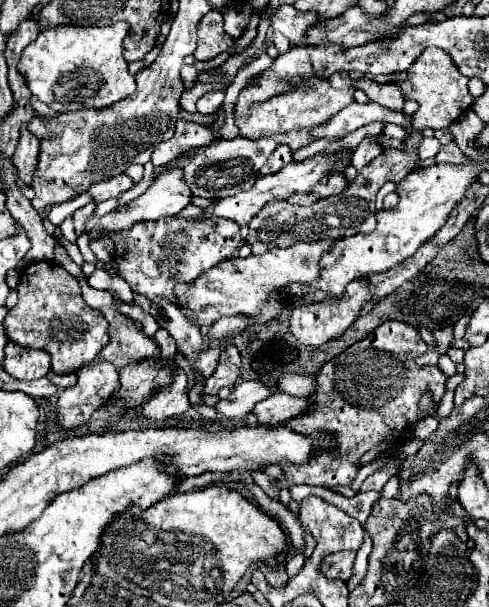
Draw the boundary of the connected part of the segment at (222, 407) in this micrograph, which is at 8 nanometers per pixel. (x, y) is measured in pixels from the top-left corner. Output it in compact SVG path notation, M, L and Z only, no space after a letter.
M242 382L234 386L228 400L218 400L214 404L214 410L224 418L244 418L252 412L252 408L268 398L272 392L268 386L260 386L260 382Z

